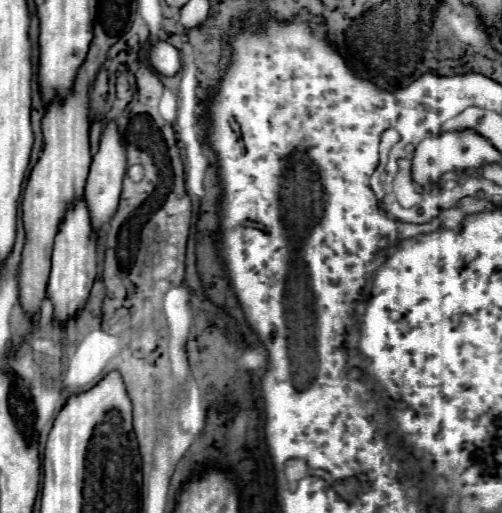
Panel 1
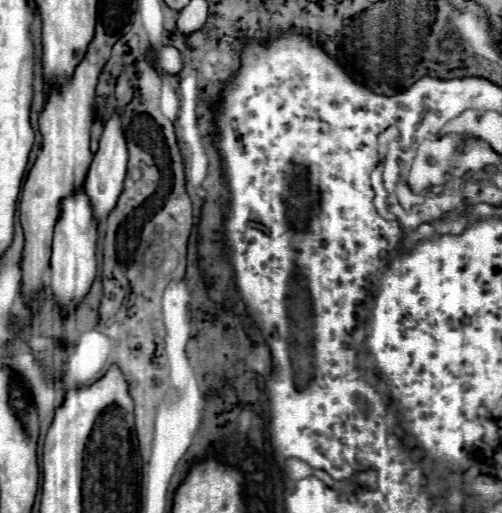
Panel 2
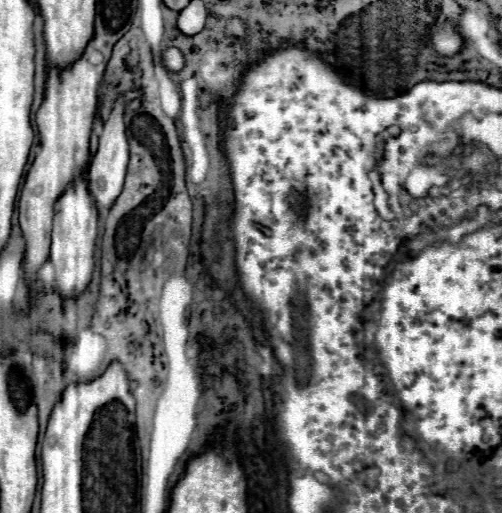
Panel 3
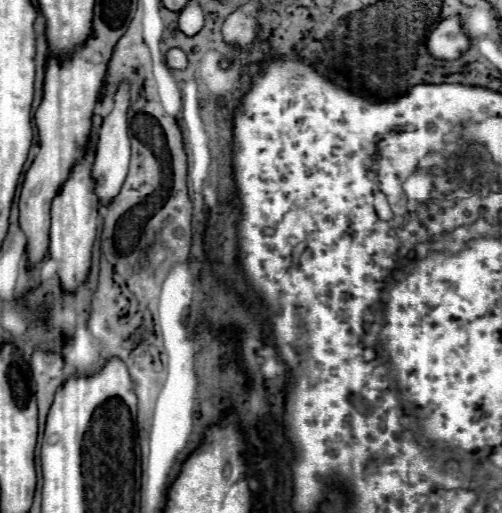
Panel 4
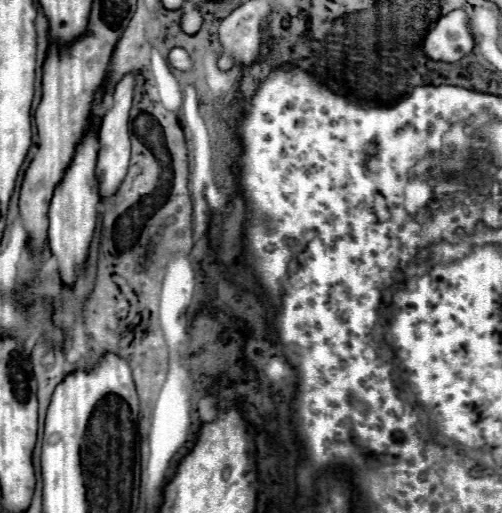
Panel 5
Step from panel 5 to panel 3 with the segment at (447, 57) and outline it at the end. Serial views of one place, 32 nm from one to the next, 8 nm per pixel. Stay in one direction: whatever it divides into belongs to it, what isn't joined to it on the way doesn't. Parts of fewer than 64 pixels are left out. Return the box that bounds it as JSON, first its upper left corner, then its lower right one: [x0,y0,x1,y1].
[432,22,464,56]

